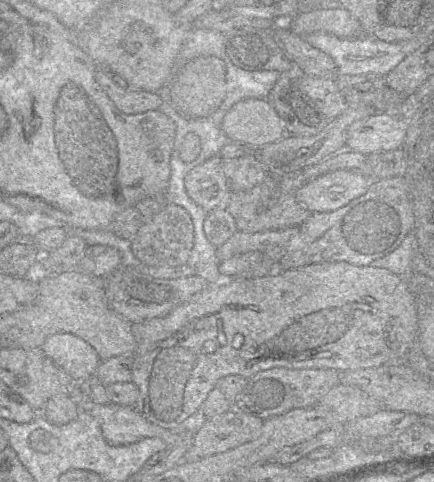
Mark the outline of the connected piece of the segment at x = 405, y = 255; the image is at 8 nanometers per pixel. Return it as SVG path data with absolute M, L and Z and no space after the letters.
M411 231L403 239L400 246L387 256L371 263L371 267L388 269L392 273L405 277L411 272L411 264L418 253L415 232Z

